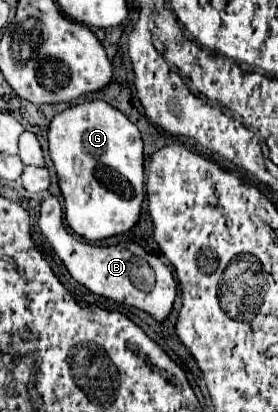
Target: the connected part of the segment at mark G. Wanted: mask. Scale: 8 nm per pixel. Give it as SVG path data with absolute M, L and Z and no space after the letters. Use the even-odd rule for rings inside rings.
M86 100L56 114L48 126L50 158L64 196L68 226L86 240L104 240L128 232L140 216L144 200L144 156L140 130L114 106L104 100Z

